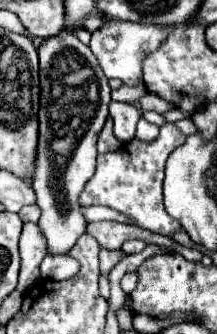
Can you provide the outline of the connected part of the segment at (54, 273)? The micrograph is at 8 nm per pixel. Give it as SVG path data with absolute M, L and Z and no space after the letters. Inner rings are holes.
M46 256L42 260L42 278L68 280L80 270L80 264L72 256Z

